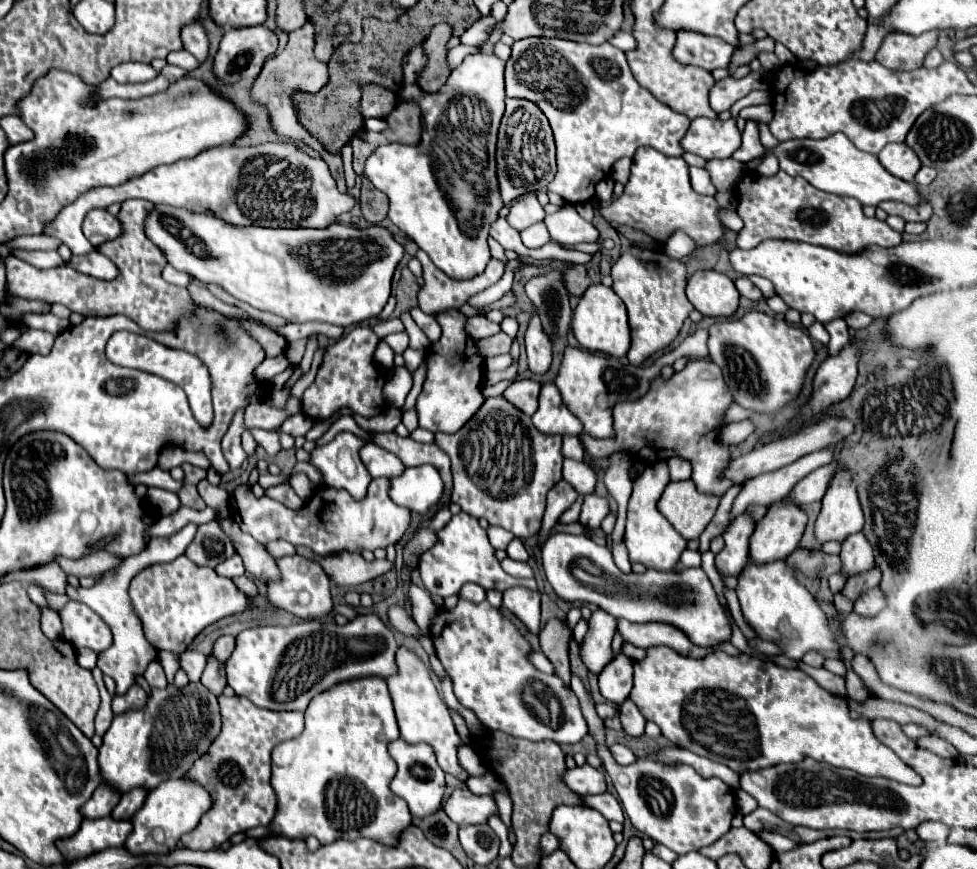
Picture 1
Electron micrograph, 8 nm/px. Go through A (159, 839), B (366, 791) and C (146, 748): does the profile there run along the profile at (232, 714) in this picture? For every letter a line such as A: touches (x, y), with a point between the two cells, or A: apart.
A: touches (205, 812)
B: touches (270, 766)
C: touches (211, 742)

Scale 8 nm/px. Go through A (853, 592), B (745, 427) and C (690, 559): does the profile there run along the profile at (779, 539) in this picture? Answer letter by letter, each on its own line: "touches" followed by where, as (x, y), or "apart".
A: apart
B: apart
C: apart

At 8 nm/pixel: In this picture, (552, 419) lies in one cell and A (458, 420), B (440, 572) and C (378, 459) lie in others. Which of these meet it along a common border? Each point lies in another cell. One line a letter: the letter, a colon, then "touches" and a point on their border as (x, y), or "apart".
A: apart
B: apart
C: apart

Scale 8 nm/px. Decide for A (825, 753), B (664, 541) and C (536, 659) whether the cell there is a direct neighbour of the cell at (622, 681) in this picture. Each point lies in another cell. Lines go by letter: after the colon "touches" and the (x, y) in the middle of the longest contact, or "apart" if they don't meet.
A: touches (631, 677)
B: apart
C: apart

